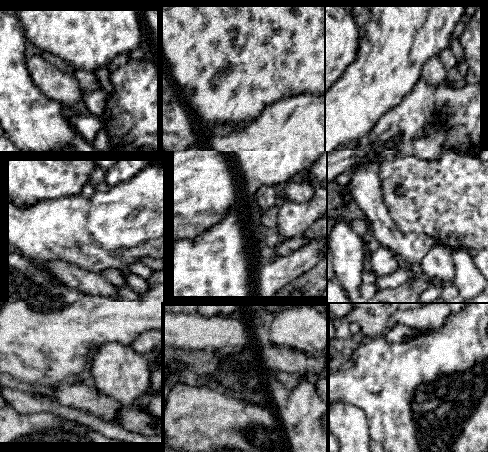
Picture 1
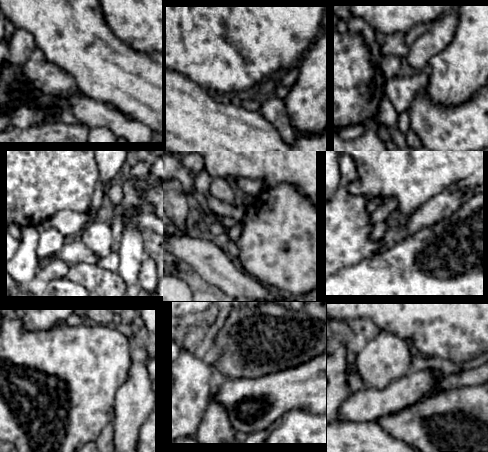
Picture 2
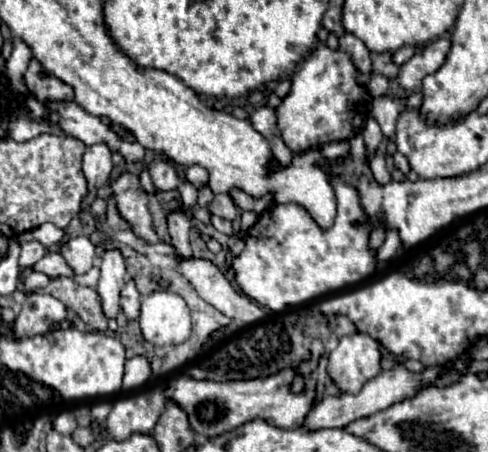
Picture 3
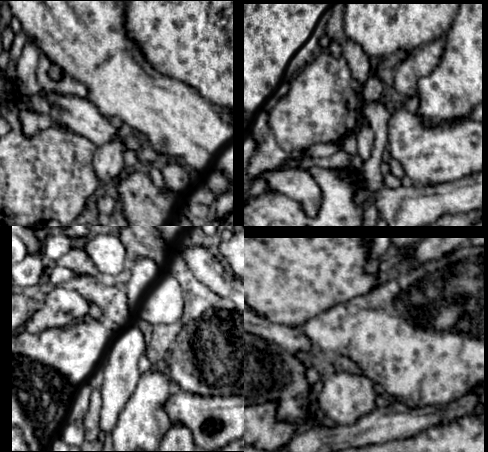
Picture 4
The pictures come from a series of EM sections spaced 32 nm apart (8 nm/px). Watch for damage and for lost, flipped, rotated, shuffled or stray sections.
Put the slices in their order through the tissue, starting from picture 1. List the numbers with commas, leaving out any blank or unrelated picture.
1, 2, 3, 4

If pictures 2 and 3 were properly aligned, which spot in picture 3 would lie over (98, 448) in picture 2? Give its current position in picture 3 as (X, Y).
(73, 419)

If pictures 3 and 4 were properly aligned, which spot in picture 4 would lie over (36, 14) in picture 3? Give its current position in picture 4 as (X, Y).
(49, 13)

